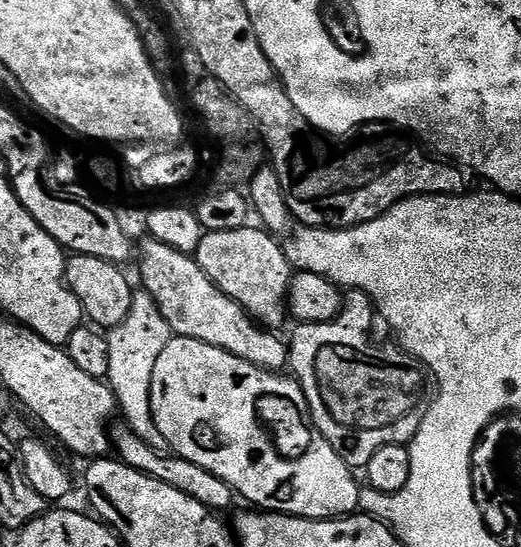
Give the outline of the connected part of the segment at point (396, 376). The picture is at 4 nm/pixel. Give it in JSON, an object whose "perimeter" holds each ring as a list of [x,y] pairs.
{"perimeter":[[[349,289],[347,290],[346,296],[344,298],[344,307],[341,309],[340,314],[337,315],[333,319],[333,321],[327,321],[326,323],[310,323],[309,325],[297,324],[295,326],[296,330],[292,333],[292,341],[290,340],[290,344],[288,345],[288,360],[290,362],[291,372],[294,374],[295,380],[300,382],[300,386],[302,387],[302,391],[306,395],[306,399],[308,400],[308,410],[312,412],[312,423],[316,426],[316,430],[320,432],[320,434],[326,439],[326,443],[330,443],[330,447],[334,447],[334,451],[338,451],[338,455],[343,459],[344,462],[348,464],[349,469],[353,471],[363,470],[370,463],[370,459],[374,459],[374,451],[382,451],[382,447],[390,447],[391,445],[408,445],[414,439],[414,435],[418,431],[418,427],[422,423],[422,419],[426,415],[426,411],[428,410],[430,404],[430,389],[428,393],[428,381],[430,385],[430,374],[427,369],[424,368],[424,364],[420,361],[417,361],[416,358],[410,356],[410,354],[405,353],[403,349],[400,348],[399,344],[391,343],[392,345],[383,345],[380,341],[375,341],[372,338],[372,328],[375,327],[377,321],[378,325],[378,314],[376,312],[375,305],[372,304],[372,300],[368,298],[366,293],[363,293],[361,289]]]}

